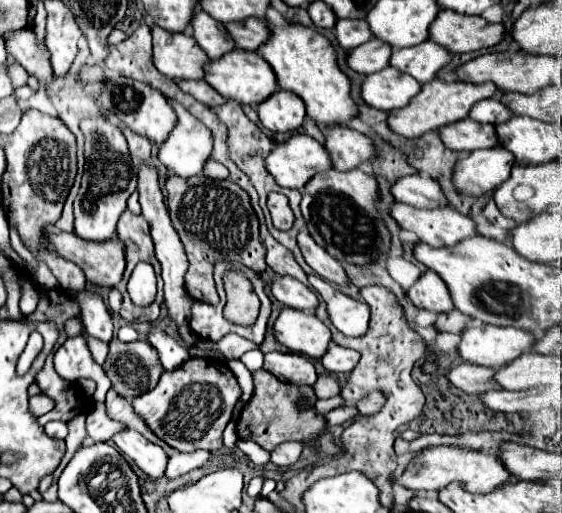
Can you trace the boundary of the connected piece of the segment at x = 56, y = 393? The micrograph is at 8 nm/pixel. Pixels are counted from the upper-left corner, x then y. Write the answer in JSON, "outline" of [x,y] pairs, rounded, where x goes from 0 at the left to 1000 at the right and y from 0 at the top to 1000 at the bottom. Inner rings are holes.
{"outline":[[[77,715],[66,727],[66,750],[73,754],[73,762],[80,770],[87,770],[98,782],[98,797],[84,807],[66,813],[66,823],[78,830],[87,821],[110,819],[123,823],[133,809],[148,805],[155,797],[155,782],[144,766],[144,758],[137,754],[137,747],[119,747],[112,743],[94,715]]]}

